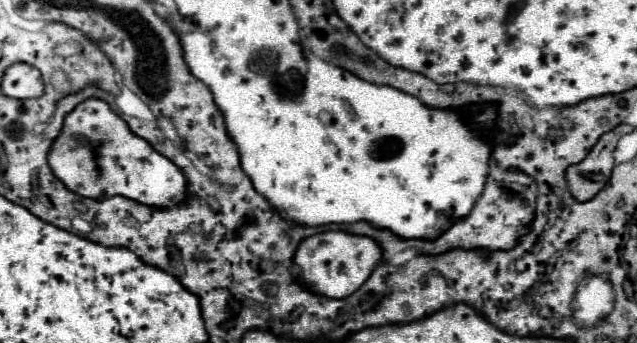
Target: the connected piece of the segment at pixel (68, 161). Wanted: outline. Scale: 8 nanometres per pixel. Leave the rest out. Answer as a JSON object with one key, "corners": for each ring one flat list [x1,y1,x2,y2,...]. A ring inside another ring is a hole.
{"corners":[[88,98,80,102,72,112,66,114,64,126,50,148,50,168,54,176,62,180,68,190,92,200,104,200,108,196,118,194,150,208,172,208,186,202,186,194,188,194,186,176,182,174,182,170,166,156,158,154,144,138,136,136,126,124,126,120,122,120,122,116,118,116,100,98]]}

